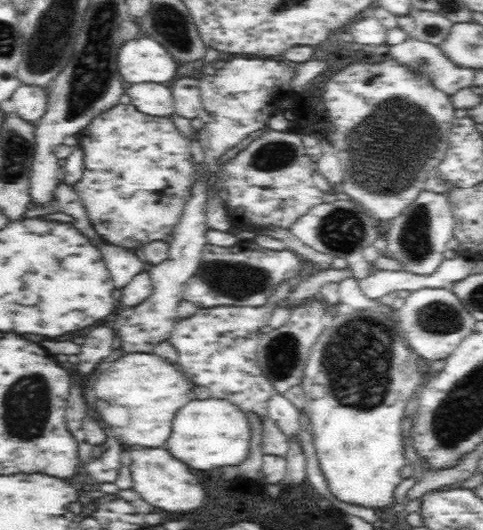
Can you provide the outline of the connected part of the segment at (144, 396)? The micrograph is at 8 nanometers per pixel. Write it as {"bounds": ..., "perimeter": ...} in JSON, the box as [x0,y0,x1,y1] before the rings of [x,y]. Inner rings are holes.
{"bounds":[93,353,192,448],"perimeter":[[[126,353],[120,359],[112,361],[104,373],[100,373],[93,387],[96,397],[100,399],[98,401],[100,407],[120,405],[128,411],[132,423],[122,427],[110,427],[108,433],[116,437],[120,445],[127,448],[134,445],[140,447],[164,445],[164,441],[168,441],[172,433],[174,413],[184,405],[184,401],[190,401],[188,397],[174,397],[174,395],[184,395],[186,391],[190,391],[190,385],[192,383],[186,381],[184,375],[178,373],[178,369],[172,363],[150,353]]]}

